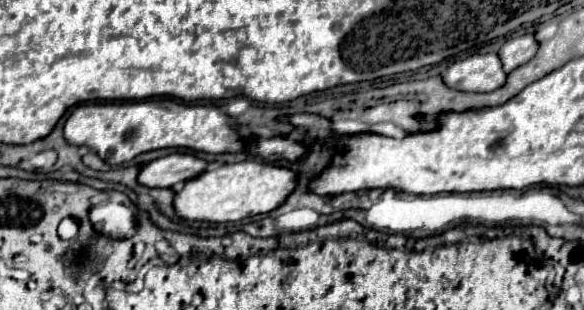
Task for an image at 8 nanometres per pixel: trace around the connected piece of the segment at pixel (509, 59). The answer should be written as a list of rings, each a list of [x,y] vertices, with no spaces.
[[[524,34],[524,36],[506,40],[504,46],[500,48],[500,58],[502,58],[504,70],[512,72],[520,64],[526,64],[528,60],[532,60],[532,56],[536,56],[536,52],[538,52],[538,42],[536,42],[534,34]]]

